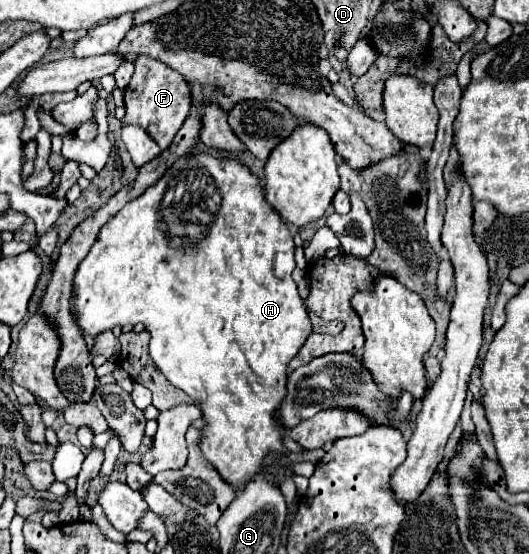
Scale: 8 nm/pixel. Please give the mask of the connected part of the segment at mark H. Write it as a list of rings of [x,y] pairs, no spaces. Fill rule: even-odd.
[[[193,153],[189,157],[179,159],[177,163],[173,163],[173,167],[165,173],[165,177],[161,177],[161,181],[153,187],[149,187],[139,199],[129,201],[99,233],[95,245],[91,247],[89,255],[81,261],[81,265],[75,271],[75,279],[73,279],[73,287],[71,287],[71,303],[73,309],[77,309],[77,313],[73,313],[77,327],[81,329],[83,335],[91,335],[97,337],[105,331],[111,331],[113,327],[123,327],[123,325],[135,325],[135,323],[143,323],[145,329],[151,333],[149,343],[149,355],[155,365],[161,369],[161,373],[179,389],[183,389],[193,401],[195,405],[201,409],[203,413],[203,421],[205,427],[201,431],[201,439],[199,439],[199,449],[203,453],[203,457],[217,469],[217,473],[221,473],[221,477],[233,485],[237,491],[243,491],[245,485],[255,477],[267,477],[271,481],[285,481],[285,479],[293,479],[295,473],[291,471],[293,463],[283,463],[283,459],[289,455],[289,449],[285,447],[285,439],[283,439],[283,431],[285,427],[281,425],[281,421],[275,417],[277,409],[281,405],[281,399],[285,399],[287,393],[287,365],[289,361],[299,353],[299,349],[305,345],[307,337],[313,333],[311,327],[311,319],[303,307],[303,301],[297,293],[297,285],[291,277],[293,269],[295,269],[295,261],[293,261],[293,237],[289,233],[287,223],[275,213],[275,209],[265,201],[263,191],[259,187],[259,179],[255,175],[249,173],[247,167],[243,167],[239,161],[235,159],[215,159],[211,155],[205,153]],[[177,185],[177,193],[173,193],[171,189]],[[271,453],[281,453],[281,457],[273,459],[275,465],[261,465],[265,461],[267,455]]]

